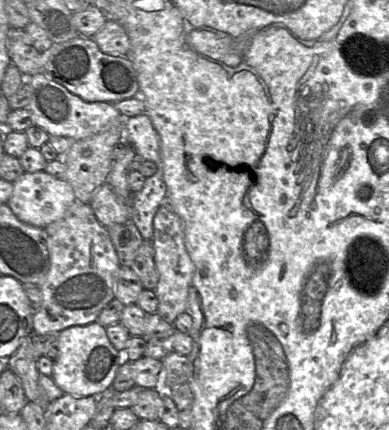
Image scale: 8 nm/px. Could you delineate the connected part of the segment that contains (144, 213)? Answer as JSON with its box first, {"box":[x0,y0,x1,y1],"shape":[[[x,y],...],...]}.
{"box":[132,167,167,240],"shape":[[[163,167],[146,178],[143,188],[132,193],[132,220],[144,240],[153,240],[153,220],[167,197]]]}

